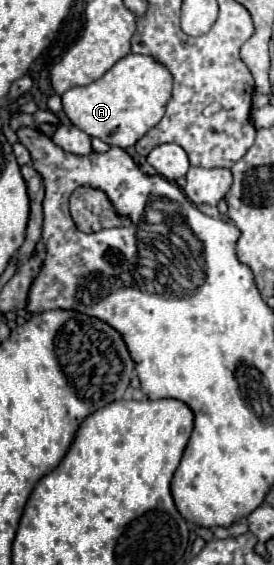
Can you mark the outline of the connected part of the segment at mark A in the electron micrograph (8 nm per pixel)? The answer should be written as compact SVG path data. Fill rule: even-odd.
M127 54L99 80L87 86L67 90L63 98L63 112L83 132L101 138L103 142L127 148L133 146L149 128L153 128L165 114L165 104L171 96L173 78L163 64L151 56Z

